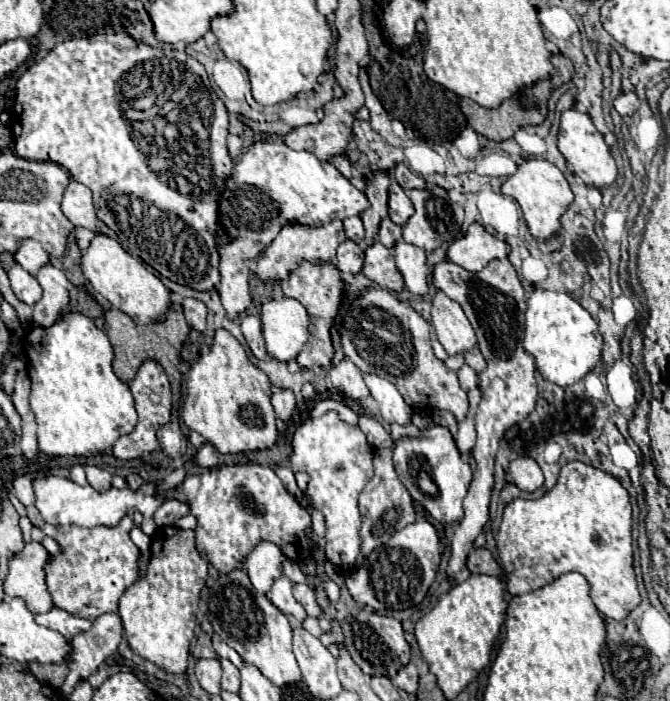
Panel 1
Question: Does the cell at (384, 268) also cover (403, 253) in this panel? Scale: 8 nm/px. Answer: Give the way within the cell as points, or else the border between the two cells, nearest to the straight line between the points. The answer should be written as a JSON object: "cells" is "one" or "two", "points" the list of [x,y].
{"cells":"two","points":[[391,249],[396,268],[398,269],[398,272],[400,272],[402,278],[404,279],[405,290]]}

